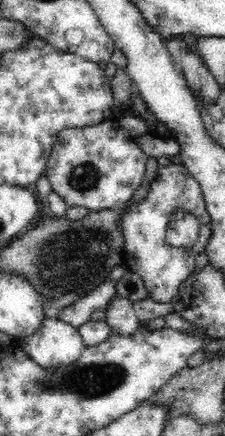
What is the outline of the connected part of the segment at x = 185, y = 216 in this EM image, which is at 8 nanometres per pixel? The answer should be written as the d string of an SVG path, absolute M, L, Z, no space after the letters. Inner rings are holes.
M175 209L170 216L164 243L175 248L189 249L198 241L199 227L201 224L197 216L183 209Z

